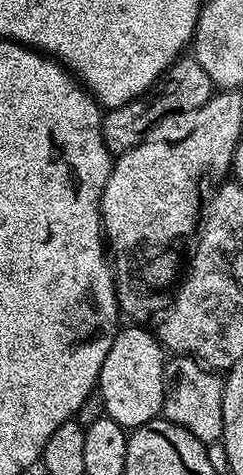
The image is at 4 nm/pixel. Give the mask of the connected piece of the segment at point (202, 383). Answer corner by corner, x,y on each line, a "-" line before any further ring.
176,355
165,362
163,418
182,425
182,429
194,433
194,437
206,445
212,445
215,439
217,442
224,438
223,396
224,379
191,355

